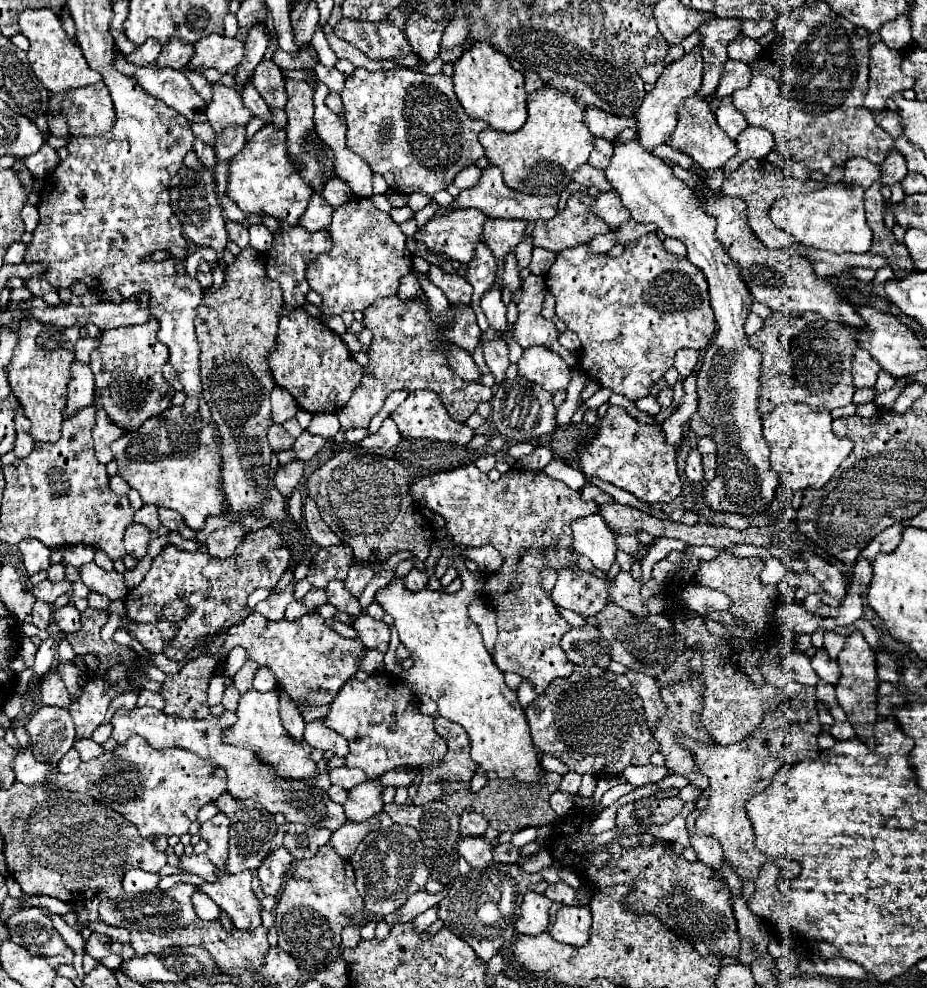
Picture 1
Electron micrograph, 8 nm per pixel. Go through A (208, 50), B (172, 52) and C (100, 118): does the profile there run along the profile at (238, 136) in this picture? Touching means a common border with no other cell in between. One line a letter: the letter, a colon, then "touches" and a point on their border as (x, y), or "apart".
A: apart
B: apart
C: apart

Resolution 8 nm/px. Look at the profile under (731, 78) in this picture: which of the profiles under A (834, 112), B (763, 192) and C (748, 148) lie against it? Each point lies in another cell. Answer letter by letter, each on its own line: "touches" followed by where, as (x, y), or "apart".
A: touches (748, 84)
B: apart
C: apart

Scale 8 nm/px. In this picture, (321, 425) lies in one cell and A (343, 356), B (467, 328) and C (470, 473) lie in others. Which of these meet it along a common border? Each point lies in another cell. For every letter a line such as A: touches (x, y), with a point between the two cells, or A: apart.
A: touches (324, 412)
B: touches (339, 420)
C: apart

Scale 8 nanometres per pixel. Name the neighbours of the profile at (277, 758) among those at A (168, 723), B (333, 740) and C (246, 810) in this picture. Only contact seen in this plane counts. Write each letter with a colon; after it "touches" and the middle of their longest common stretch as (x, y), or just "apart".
A: touches (254, 754)
B: touches (307, 743)
C: apart

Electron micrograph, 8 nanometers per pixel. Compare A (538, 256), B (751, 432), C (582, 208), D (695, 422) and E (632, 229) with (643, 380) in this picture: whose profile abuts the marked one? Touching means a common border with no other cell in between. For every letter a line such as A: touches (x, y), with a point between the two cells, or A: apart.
A: touches (551, 265)
B: touches (707, 295)
C: touches (571, 247)
D: apart
E: touches (639, 236)

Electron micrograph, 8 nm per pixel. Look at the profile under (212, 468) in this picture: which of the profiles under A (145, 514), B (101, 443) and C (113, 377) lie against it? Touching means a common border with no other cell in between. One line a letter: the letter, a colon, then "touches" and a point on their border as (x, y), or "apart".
A: touches (152, 504)
B: touches (112, 442)
C: touches (148, 419)

